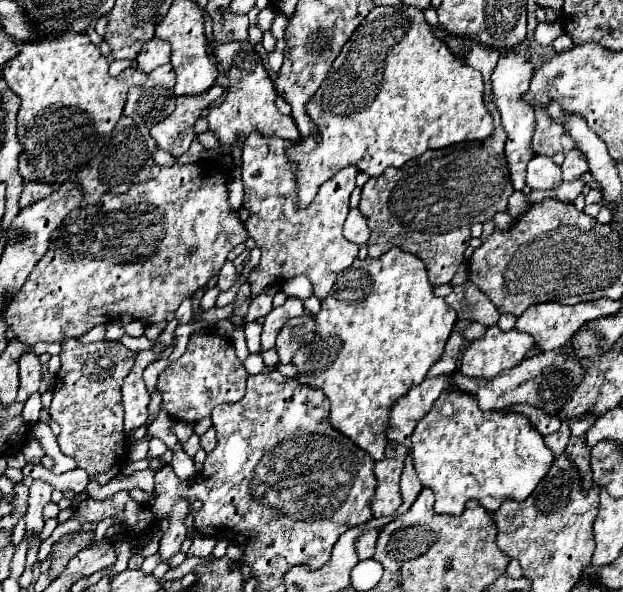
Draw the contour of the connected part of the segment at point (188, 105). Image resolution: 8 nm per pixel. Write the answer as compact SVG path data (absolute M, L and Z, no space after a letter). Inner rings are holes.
M214 85L204 95L178 97L174 113L150 129L150 135L156 139L156 145L160 145L164 151L172 153L174 157L180 157L182 153L186 153L190 143L196 137L194 123L196 123L198 115L206 107L210 107L214 101L218 101L222 97L222 93L224 93L224 89L220 85Z

